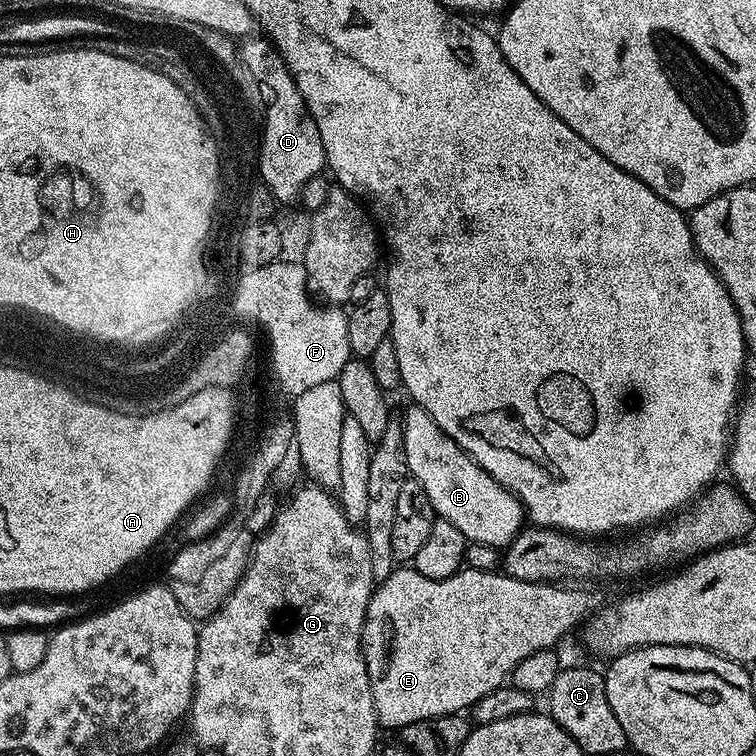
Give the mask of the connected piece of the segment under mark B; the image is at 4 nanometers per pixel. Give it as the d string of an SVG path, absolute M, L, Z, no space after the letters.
M408 406L402 418L402 425L408 475L420 483L422 490L426 490L426 498L430 498L430 506L434 506L437 517L450 522L450 526L458 526L464 539L473 544L485 544L497 550L507 548L509 542L526 524L526 513L520 499L510 490L503 488L497 480L490 478L490 474L482 470L482 466L478 466L478 462L474 462L474 458L466 454L462 446L458 446L458 442L454 442L454 438L447 436L438 426L438 422L434 422L434 418L426 414L426 410Z

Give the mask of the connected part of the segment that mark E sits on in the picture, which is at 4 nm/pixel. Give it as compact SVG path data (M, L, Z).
M400 566L392 571L389 576L379 581L375 585L370 606L366 610L364 619L364 629L362 630L362 650L364 651L364 661L366 670L370 678L370 690L374 698L374 710L376 711L376 722L381 729L393 728L399 730L410 726L410 722L422 722L426 718L438 718L439 716L454 716L471 709L472 705L478 703L486 694L494 690L505 687L509 683L512 671L530 654L538 654L538 650L547 648L555 649L556 643L563 638L567 632L572 632L581 627L593 614L600 611L602 599L595 592L592 586L572 586L576 588L564 588L563 583L553 582L551 584L539 584L538 582L522 582L518 578L505 576L503 571L493 570L483 572L477 568L465 567L463 570L455 572L450 578L445 580L435 580L426 578L418 574L411 566Z

